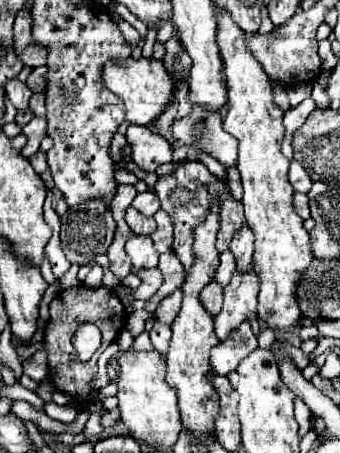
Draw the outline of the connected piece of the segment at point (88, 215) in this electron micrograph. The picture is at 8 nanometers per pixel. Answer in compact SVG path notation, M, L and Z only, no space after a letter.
M87 201L69 209L61 217L61 249L71 265L91 265L97 255L105 255L115 235L115 221L111 209L101 201Z

